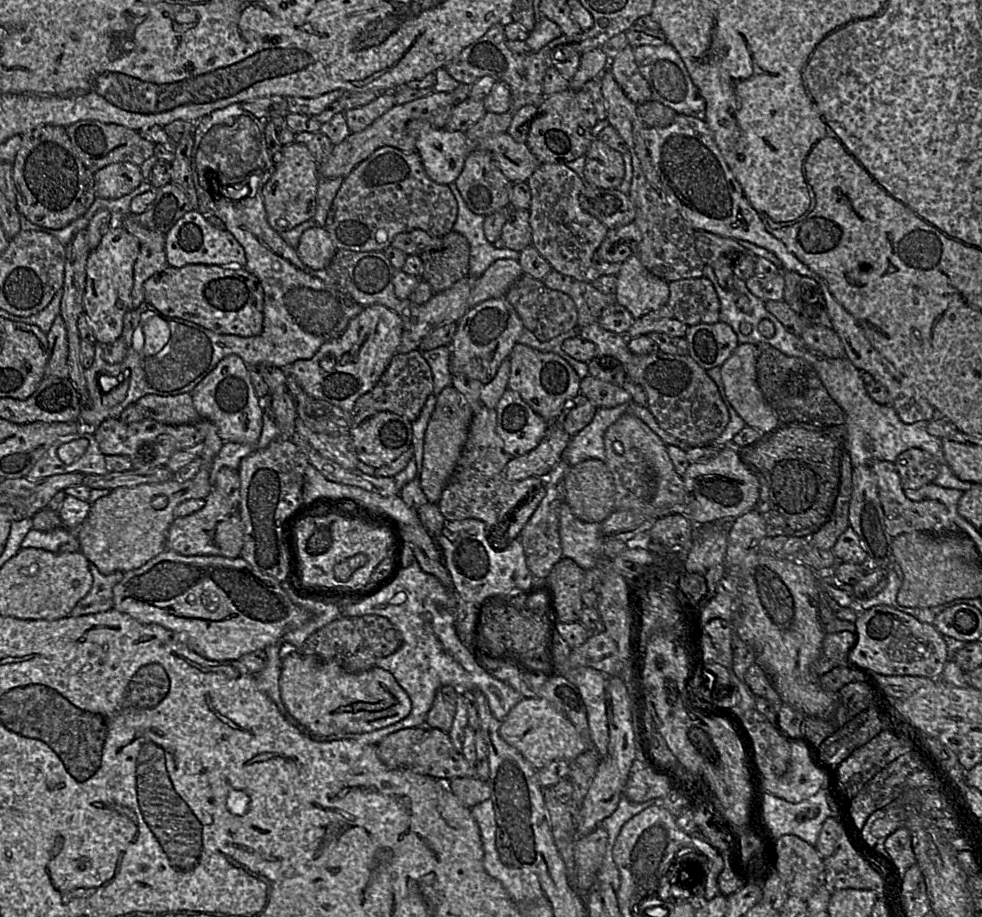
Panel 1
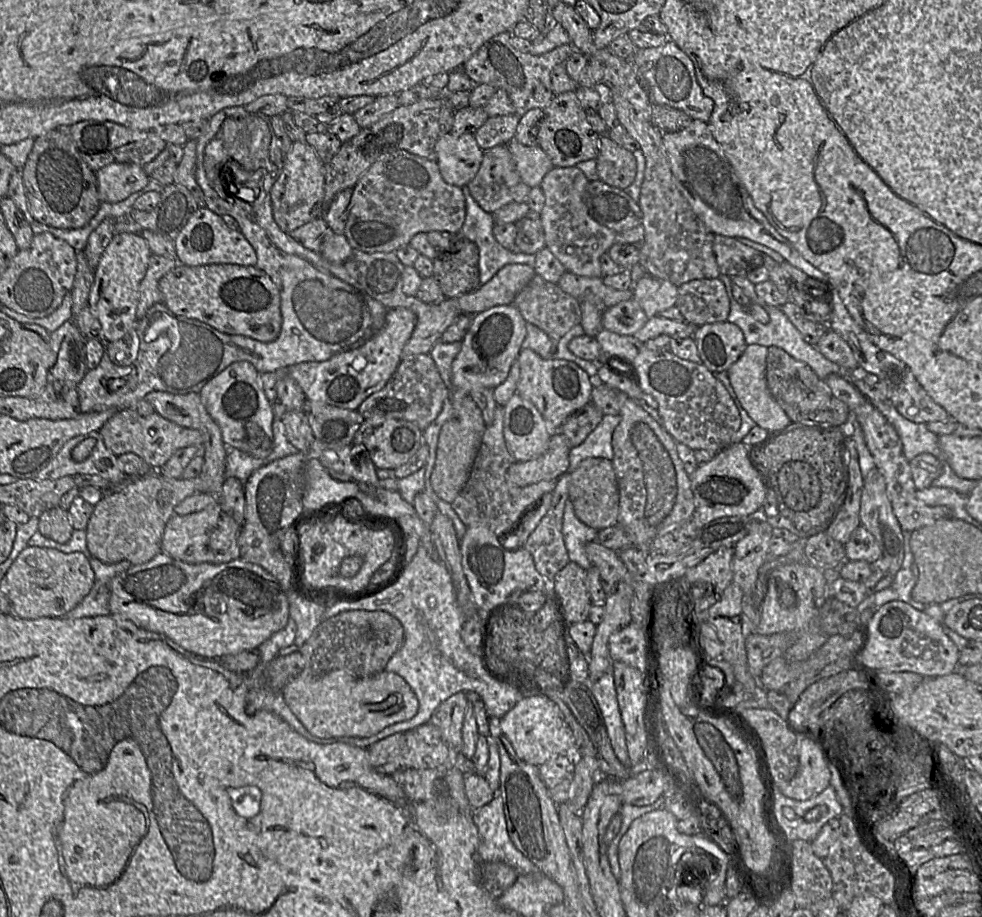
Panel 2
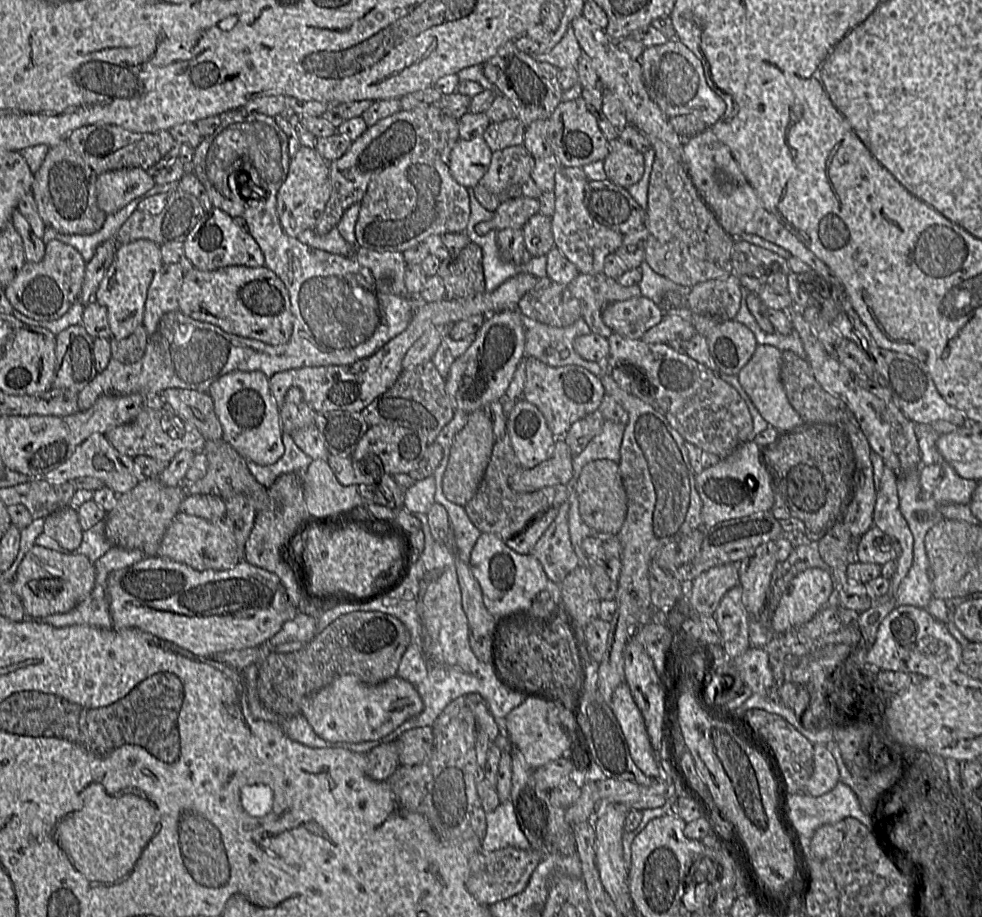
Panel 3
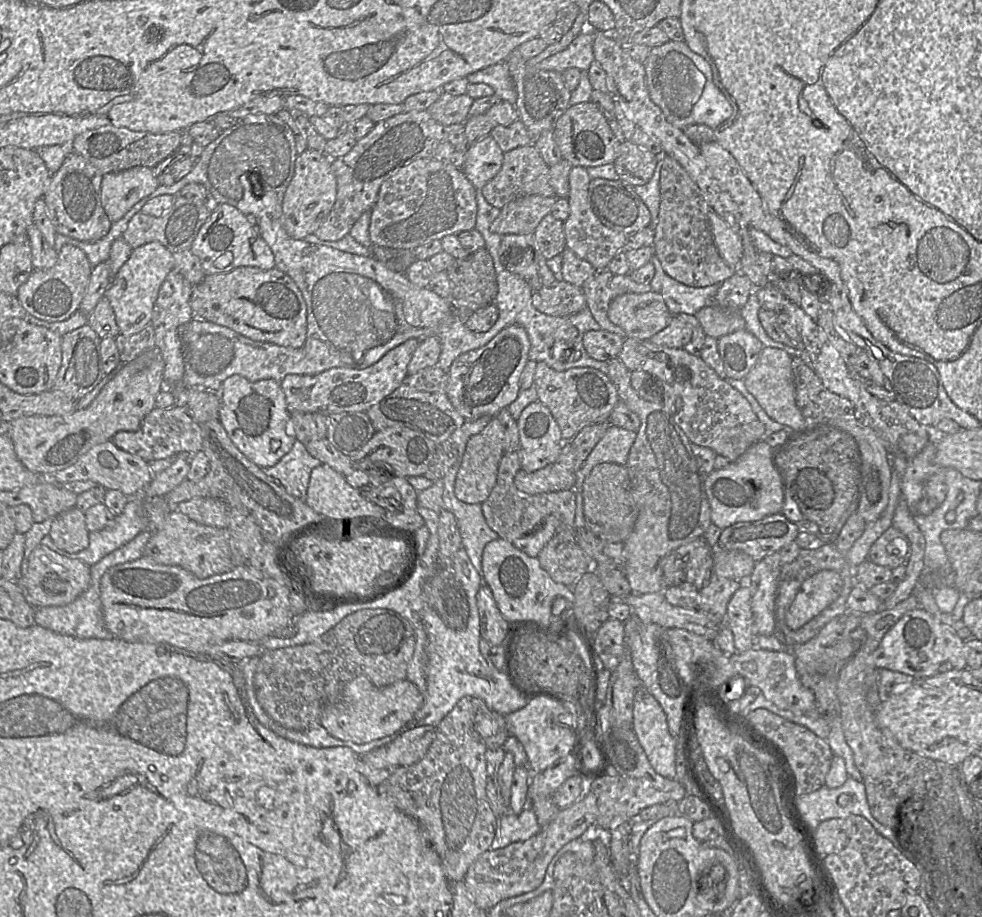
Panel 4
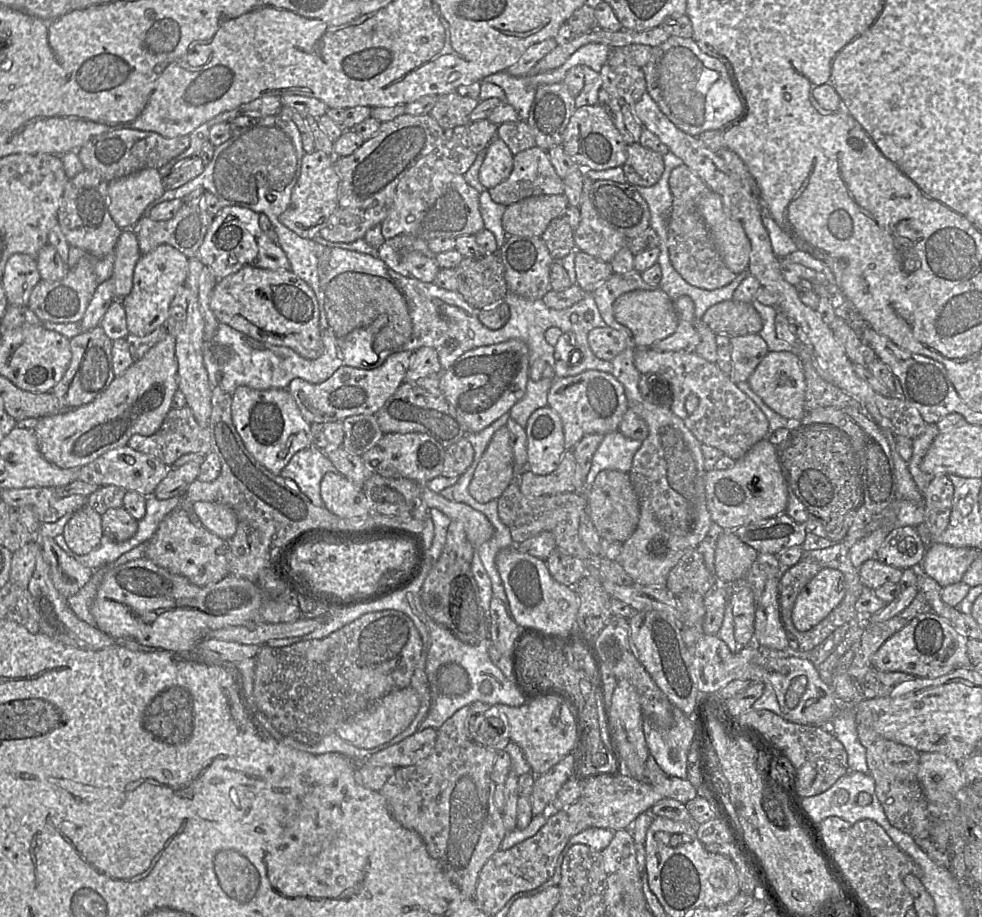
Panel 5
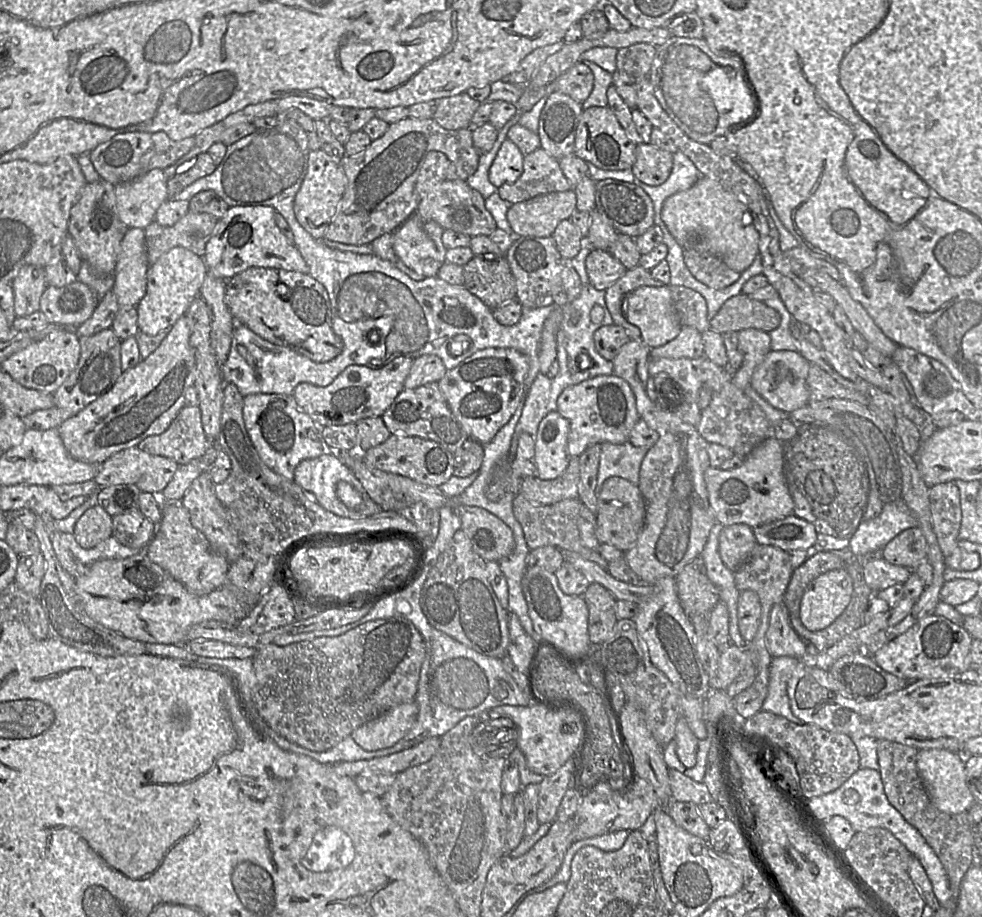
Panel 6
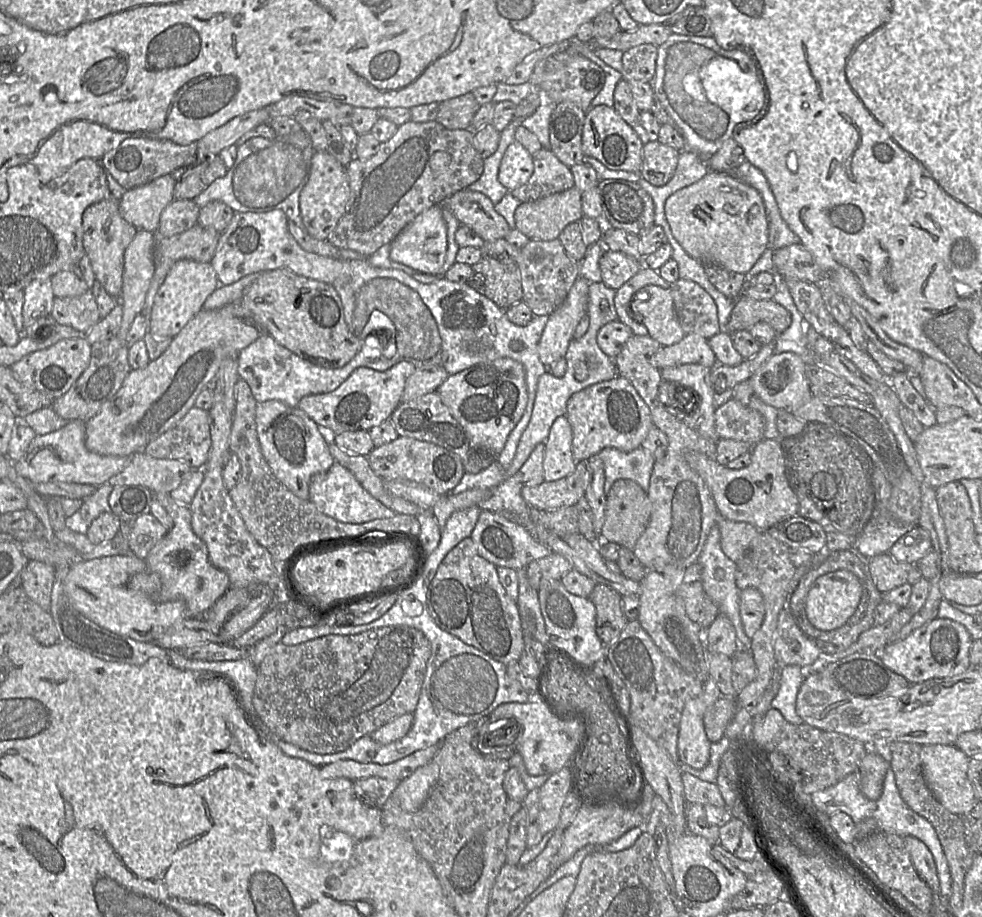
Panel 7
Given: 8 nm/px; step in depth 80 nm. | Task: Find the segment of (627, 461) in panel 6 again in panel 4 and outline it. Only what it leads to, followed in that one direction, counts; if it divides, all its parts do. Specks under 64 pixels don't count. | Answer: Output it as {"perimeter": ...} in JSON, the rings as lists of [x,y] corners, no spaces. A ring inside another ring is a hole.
{"perimeter":[[[609,424],[605,434],[593,448],[584,464],[576,474],[576,482],[573,488],[576,498],[576,510],[574,527],[580,530],[586,526],[584,519],[584,507],[582,485],[591,470],[601,463],[614,463],[626,466],[629,451],[636,437],[635,432]]]}

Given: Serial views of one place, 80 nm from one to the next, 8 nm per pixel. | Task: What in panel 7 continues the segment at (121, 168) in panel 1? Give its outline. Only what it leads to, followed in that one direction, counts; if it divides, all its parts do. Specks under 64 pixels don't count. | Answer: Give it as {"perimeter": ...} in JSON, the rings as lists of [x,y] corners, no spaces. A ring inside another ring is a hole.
{"perimeter":[[[163,175],[145,185],[127,189],[119,199],[122,217],[138,230],[155,233],[163,209],[174,199],[175,179]]]}

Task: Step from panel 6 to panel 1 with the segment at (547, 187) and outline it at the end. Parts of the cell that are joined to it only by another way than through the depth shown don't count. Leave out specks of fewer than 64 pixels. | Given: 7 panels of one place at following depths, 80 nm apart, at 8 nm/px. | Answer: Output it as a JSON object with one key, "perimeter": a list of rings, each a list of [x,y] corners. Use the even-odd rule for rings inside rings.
{"perimeter":[[[488,150],[472,151],[455,181],[468,208],[484,216],[510,207],[513,184]]]}

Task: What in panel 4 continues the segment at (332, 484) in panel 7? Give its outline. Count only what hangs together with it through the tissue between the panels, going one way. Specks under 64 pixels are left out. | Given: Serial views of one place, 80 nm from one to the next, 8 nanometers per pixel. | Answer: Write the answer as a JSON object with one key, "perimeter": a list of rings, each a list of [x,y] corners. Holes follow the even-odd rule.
{"perimeter":[[[295,441],[291,450],[272,467],[263,472],[285,488],[294,497],[305,501],[312,470],[322,463],[311,456],[303,443]]]}

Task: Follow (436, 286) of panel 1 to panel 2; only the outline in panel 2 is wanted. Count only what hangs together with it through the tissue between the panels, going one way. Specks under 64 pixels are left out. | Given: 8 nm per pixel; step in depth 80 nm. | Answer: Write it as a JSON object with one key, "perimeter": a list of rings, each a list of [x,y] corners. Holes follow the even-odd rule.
{"perimeter":[[[456,235],[449,250],[440,252],[432,261],[432,277],[444,298],[457,298],[480,286],[479,249],[466,237]]]}

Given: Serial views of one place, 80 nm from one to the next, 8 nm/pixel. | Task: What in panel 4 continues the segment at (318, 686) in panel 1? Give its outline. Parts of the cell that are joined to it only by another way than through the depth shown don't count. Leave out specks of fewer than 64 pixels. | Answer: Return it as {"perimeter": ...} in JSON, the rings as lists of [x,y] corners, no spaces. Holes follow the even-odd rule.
{"perimeter":[[[358,676],[345,687],[338,703],[323,710],[319,724],[334,738],[365,744],[398,732],[413,718],[422,704],[422,694],[408,679],[377,687],[366,676]]]}

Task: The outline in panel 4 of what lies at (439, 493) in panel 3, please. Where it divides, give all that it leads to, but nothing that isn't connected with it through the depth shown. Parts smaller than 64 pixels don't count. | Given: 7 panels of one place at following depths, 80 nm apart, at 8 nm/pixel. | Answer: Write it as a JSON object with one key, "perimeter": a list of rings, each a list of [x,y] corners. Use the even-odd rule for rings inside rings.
{"perimeter":[[[459,463],[450,467],[442,478],[443,501],[445,508],[450,510],[456,518],[464,549],[480,573],[481,559],[485,546],[499,538],[486,524],[481,504],[467,504],[460,501],[454,493],[454,483]]]}

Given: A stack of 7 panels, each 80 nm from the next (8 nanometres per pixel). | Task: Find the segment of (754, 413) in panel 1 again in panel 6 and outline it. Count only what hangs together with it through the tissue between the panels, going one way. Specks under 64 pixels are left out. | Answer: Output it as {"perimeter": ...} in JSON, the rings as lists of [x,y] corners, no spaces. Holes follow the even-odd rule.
{"perimeter":[[[770,350],[754,370],[750,386],[773,407],[791,413],[809,402],[807,385],[809,364],[799,352]]]}

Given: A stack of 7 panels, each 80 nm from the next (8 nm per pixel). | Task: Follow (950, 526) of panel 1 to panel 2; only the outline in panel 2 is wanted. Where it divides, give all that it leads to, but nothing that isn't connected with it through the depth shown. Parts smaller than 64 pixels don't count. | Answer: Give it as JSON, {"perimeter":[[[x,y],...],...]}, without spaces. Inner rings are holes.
{"perimeter":[[[831,374],[823,381],[833,396],[846,404],[853,418],[859,423],[867,448],[874,459],[875,468],[885,479],[887,496],[902,530],[905,533],[910,533],[931,525],[940,519],[954,519],[950,508],[946,506],[928,506],[917,499],[917,489],[913,482],[909,461],[903,454],[902,443],[895,428],[859,391],[853,382],[848,377],[840,374]]]}

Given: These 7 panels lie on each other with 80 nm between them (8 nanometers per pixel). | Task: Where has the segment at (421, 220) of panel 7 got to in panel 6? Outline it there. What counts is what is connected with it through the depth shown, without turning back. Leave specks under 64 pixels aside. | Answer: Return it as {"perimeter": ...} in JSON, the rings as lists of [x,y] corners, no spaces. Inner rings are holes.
{"perimeter":[[[414,214],[393,232],[393,251],[411,270],[425,278],[436,276],[441,264],[436,245],[424,230],[424,221]]]}

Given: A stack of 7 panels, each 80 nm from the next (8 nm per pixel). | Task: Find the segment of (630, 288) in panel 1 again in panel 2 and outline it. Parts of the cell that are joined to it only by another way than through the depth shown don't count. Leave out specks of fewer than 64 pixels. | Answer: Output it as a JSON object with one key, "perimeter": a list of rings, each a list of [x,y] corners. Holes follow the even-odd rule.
{"perimeter":[[[650,274],[635,282],[632,291],[632,299],[640,304],[648,318],[674,307],[678,296],[678,286]]]}

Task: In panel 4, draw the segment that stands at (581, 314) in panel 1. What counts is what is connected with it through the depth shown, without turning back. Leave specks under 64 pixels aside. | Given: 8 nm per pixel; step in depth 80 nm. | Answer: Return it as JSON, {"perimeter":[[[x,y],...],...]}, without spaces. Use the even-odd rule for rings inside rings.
{"perimeter":[[[607,269],[597,271],[580,288],[585,297],[585,307],[591,312],[592,317],[600,326],[600,330],[617,334],[622,338],[627,338],[624,331],[614,325],[607,316],[609,304],[623,294],[643,294],[651,291],[649,284],[636,283],[628,274],[616,275]]]}

